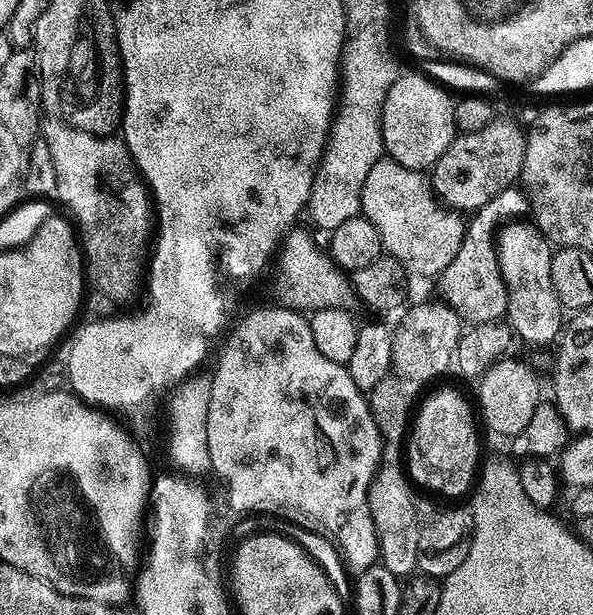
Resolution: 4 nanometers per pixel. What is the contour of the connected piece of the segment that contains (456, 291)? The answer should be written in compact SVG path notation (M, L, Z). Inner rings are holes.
M512 185L497 193L493 201L489 201L480 211L470 216L461 249L457 249L453 261L437 279L440 289L443 290L442 298L454 311L459 312L464 320L472 324L494 323L506 316L507 286L499 268L496 235L503 223L502 219L511 221L516 218L514 215L528 214L528 211L528 196L518 186Z

